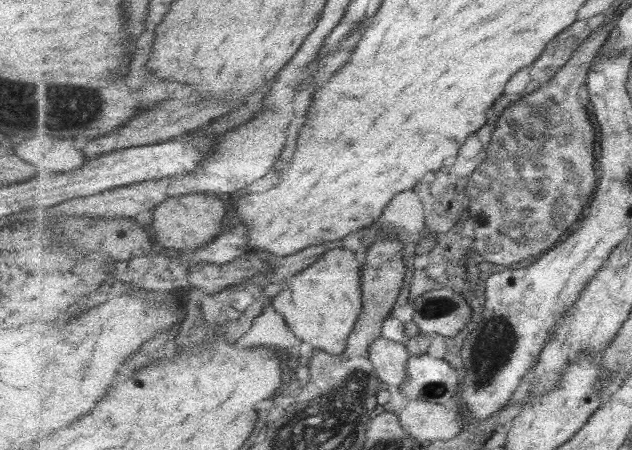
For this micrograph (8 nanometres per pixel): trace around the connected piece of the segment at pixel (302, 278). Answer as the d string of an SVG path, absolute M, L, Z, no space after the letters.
M335 248L299 272L275 297L271 306L285 319L296 337L309 346L340 356L349 345L350 334L365 309L362 264L354 252Z

